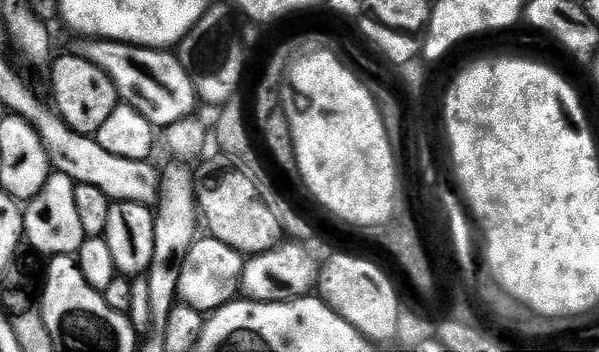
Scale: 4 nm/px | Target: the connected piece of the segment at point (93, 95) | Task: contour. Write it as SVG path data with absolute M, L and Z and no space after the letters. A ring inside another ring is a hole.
M77 53L63 55L60 59L58 56L52 62L49 68L49 74L51 74L51 91L55 94L53 106L58 111L60 117L77 133L94 137L101 129L101 125L105 125L105 120L109 117L109 113L113 113L113 109L120 106L119 88L113 85L113 81L102 69L89 61L85 61Z

